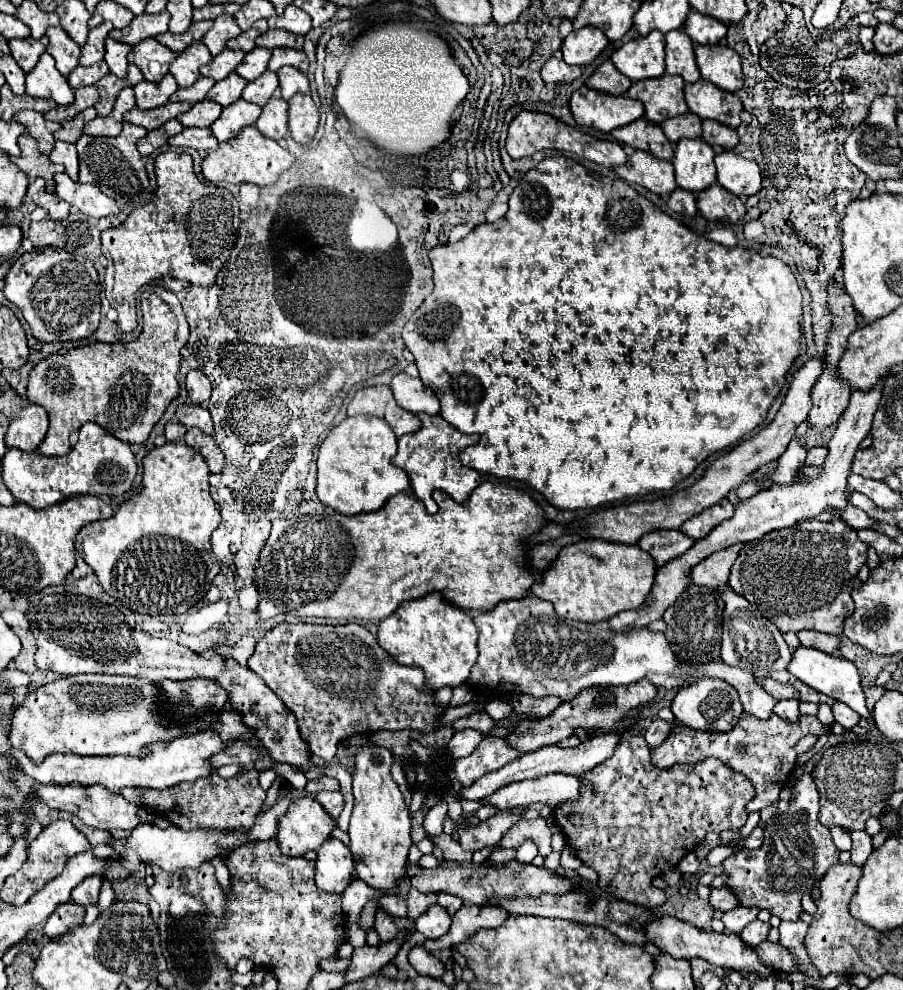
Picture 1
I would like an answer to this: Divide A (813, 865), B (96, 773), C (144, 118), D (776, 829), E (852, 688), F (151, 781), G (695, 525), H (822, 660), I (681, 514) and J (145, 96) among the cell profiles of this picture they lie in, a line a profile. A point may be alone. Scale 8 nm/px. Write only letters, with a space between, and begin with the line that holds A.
A D
B F
C
E H
G
I
J

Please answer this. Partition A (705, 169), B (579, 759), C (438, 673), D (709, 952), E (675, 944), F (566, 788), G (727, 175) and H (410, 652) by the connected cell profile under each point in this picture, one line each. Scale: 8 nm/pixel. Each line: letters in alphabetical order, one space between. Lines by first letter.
A
B
C H
D E
F
G

